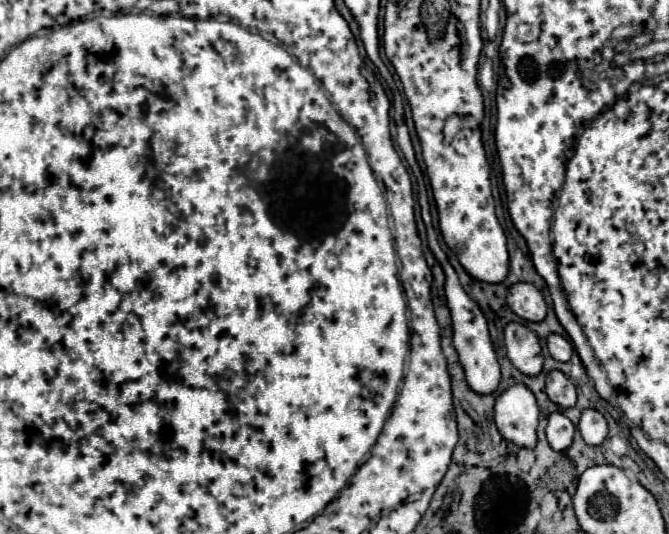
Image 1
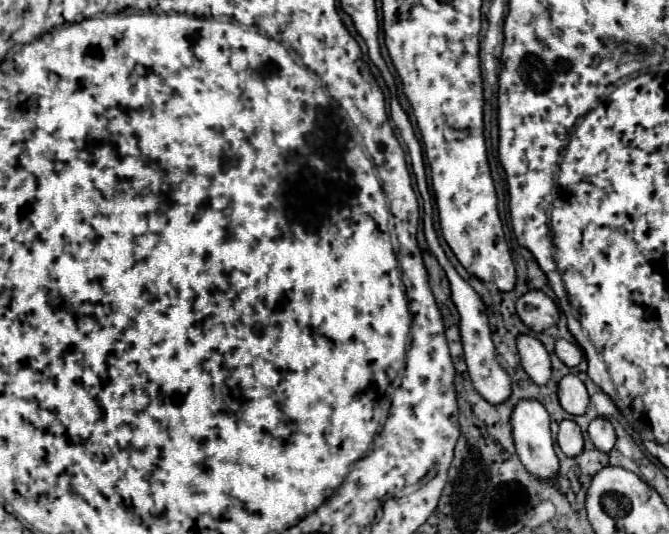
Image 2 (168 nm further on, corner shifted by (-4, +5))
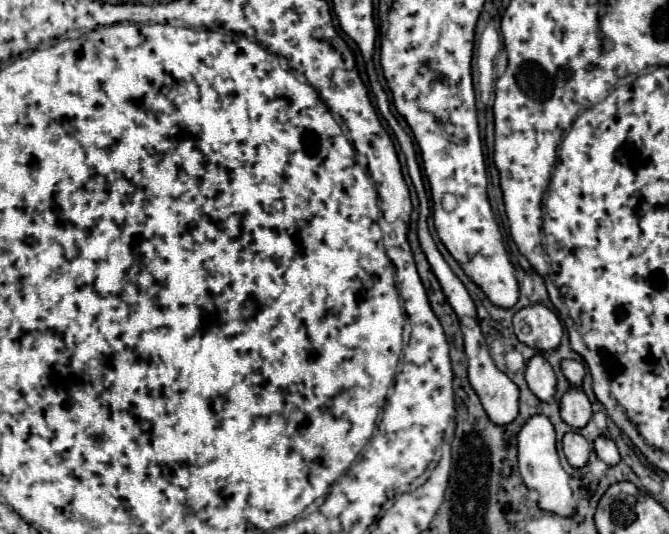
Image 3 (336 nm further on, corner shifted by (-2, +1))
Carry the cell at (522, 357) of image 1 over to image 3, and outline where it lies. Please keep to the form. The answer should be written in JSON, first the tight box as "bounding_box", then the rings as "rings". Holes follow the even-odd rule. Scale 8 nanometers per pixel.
{"bounding_box":[525,354,555,402],"rings":[[[535,354],[529,362],[527,362],[527,370],[525,370],[525,380],[531,388],[531,392],[541,400],[541,402],[551,402],[555,396],[555,372],[551,368],[551,364],[541,356]]]}

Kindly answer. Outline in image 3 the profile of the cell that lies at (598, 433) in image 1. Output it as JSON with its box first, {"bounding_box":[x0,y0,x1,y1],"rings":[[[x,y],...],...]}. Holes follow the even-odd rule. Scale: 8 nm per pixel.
{"bounding_box":[595,436,621,466],"rings":[[[603,436],[595,440],[595,452],[597,452],[597,456],[599,456],[607,466],[615,466],[615,464],[619,464],[619,460],[621,460],[615,442],[609,440],[609,438],[603,438]]]}

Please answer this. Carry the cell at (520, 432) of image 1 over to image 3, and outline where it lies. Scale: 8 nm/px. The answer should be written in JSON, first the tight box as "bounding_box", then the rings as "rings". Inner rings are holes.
{"bounding_box":[519,416,573,516],"rings":[[[533,416],[521,428],[519,436],[519,472],[523,482],[529,490],[539,492],[539,508],[559,514],[559,516],[573,516],[573,490],[569,490],[569,474],[561,468],[559,454],[557,454],[557,436],[555,428],[547,416]]]}

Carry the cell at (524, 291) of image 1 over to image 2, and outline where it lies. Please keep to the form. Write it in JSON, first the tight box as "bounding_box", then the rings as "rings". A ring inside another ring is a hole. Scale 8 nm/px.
{"bounding_box":[517,290,559,332],"rings":[[[529,290],[517,300],[517,314],[527,328],[533,332],[543,332],[559,320],[559,310],[555,302],[541,290]]]}

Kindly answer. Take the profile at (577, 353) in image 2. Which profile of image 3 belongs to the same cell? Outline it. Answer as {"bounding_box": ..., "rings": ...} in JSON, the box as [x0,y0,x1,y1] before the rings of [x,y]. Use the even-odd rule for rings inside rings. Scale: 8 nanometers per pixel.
{"bounding_box":[561,360,585,388],"rings":[[[563,360],[561,368],[563,368],[565,378],[571,382],[571,386],[579,388],[583,382],[583,376],[585,376],[585,366],[581,362],[575,362],[575,360]]]}

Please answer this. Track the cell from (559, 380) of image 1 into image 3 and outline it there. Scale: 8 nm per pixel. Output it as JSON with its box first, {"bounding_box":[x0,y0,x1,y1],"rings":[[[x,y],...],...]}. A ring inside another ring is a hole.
{"bounding_box":[561,388,591,428],"rings":[[[569,388],[561,398],[561,418],[573,426],[583,428],[591,418],[591,402],[581,388]]]}

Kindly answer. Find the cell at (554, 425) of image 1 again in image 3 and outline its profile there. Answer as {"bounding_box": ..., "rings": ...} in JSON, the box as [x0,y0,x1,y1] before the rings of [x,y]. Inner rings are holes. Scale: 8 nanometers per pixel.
{"bounding_box":[563,432,589,468],"rings":[[[567,432],[563,438],[563,452],[573,468],[583,468],[589,460],[589,444],[579,432]]]}

